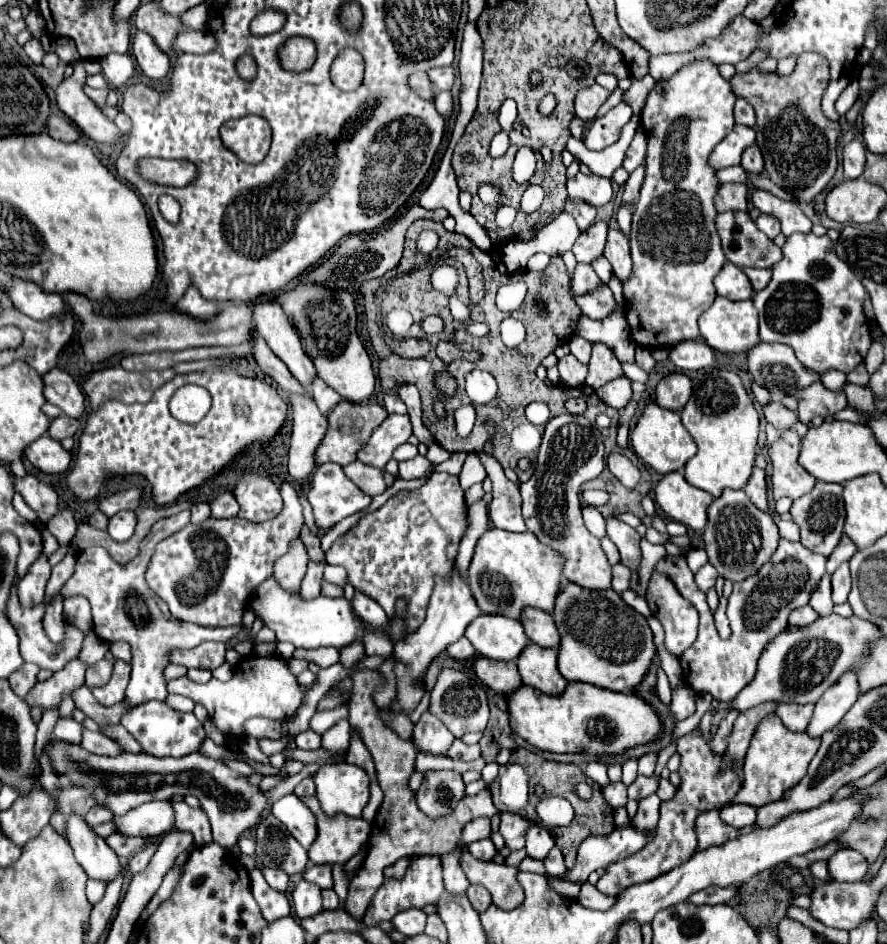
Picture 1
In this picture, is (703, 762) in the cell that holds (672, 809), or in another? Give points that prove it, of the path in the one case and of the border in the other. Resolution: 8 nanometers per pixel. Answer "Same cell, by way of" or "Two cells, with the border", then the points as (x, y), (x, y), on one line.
Same cell, by way of (691, 781)

